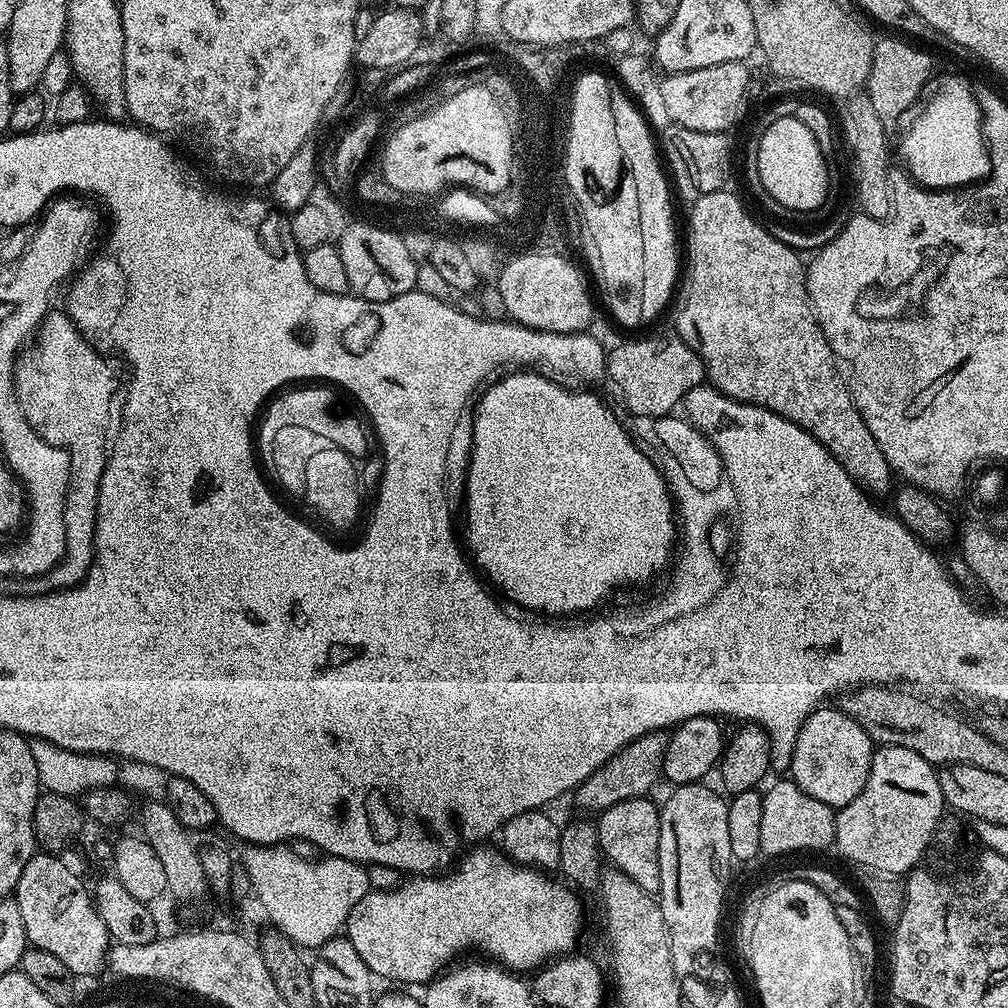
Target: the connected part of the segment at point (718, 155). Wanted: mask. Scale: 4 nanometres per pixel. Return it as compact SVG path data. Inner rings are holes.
M668 126L664 140L662 136L662 156L679 199L681 196L685 202L691 202L711 192L721 191L727 185L724 183L732 168L732 144L728 138L728 132L703 132Z

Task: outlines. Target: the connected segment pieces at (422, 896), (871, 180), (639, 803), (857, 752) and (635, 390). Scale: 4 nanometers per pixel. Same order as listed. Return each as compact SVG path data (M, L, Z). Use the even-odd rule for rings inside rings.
M476 846L471 850L465 851L459 857L455 867L447 874L416 874L411 878L405 879L408 881L405 884L398 885L397 888L388 888L385 892L370 890L366 894L366 898L362 898L362 902L358 902L358 906L354 906L354 910L350 910L346 925L346 938L352 943L354 950L358 950L358 958L362 958L362 962L366 962L366 966L371 970L373 977L380 978L380 976L385 976L388 980L401 980L404 984L420 984L419 986L424 986L435 980L441 972L445 971L457 959L455 956L459 952L466 951L467 948L481 948L488 955L485 957L491 958L495 963L517 974L539 970L545 964L565 954L572 954L577 951L576 943L580 940L580 923L584 920L583 914L580 913L579 898L581 899L581 897L567 883L561 882L559 879L557 879L558 881L547 880L544 877L547 875L543 871L528 867L525 864L515 863L503 851L497 850L495 852L492 848L484 847L488 846Z
M856 94L847 101L848 113L844 116L844 140L852 147L856 159L856 196L860 199L859 211L863 215L882 221L892 214L892 182L888 168L889 129L878 118L867 95Z
M641 798L618 802L618 806L610 806L605 812L599 813L596 832L600 836L600 850L606 857L607 863L611 867L622 870L622 874L634 878L634 882L638 882L638 886L642 886L642 890L656 894L660 891L660 867L658 866L660 810L655 803L652 805L650 801L651 799Z
M821 706L809 714L796 732L796 742L790 748L790 779L810 798L818 798L818 802L839 810L862 794L862 786L866 786L870 774L874 742L840 707L828 707Z
M678 335L669 336L644 336L641 340L625 339L618 350L607 353L606 376L610 381L616 383L620 396L624 399L626 407L632 411L633 417L637 416L666 416L673 411L676 403L678 405L685 399L688 391L700 384L705 383L706 369L698 354Z

